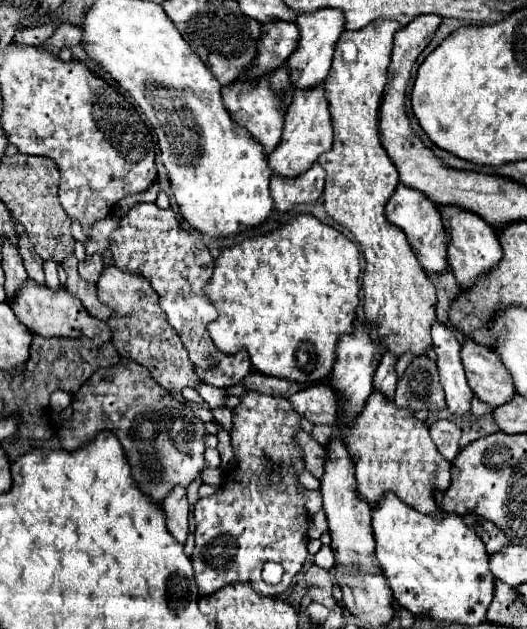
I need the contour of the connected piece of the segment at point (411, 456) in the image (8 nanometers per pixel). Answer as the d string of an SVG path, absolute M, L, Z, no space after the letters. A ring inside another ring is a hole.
M381 393L369 395L365 409L353 423L343 423L347 449L355 463L357 491L369 501L371 507L383 499L387 491L395 493L403 503L425 515L441 515L443 511L435 505L435 491L449 487L451 463L445 461L435 443L429 437L429 429L413 417L409 411L401 411L395 403L381 399Z

